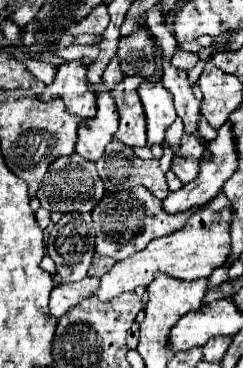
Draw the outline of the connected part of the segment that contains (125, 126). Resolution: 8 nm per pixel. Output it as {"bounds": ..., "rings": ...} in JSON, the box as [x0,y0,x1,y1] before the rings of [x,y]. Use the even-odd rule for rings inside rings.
{"bounds":[112,42,162,146],"rings":[[[154,42],[154,62],[156,72],[152,76],[126,76],[112,88],[112,96],[118,106],[120,126],[114,138],[122,140],[128,146],[146,146],[146,116],[144,106],[138,96],[138,88],[144,82],[160,82],[162,80],[162,50]]]}

